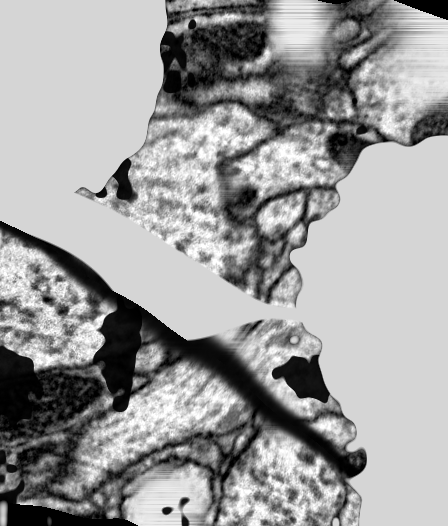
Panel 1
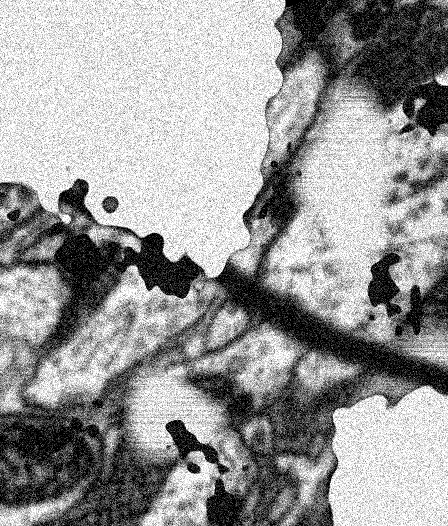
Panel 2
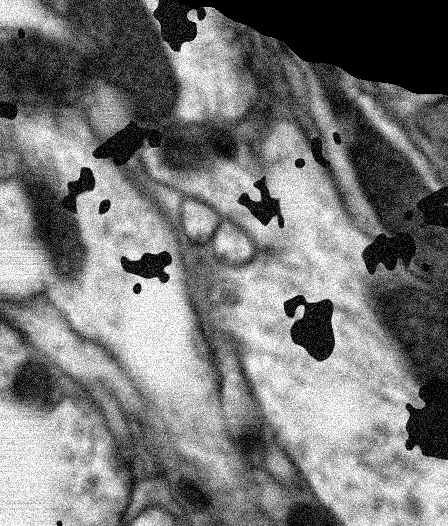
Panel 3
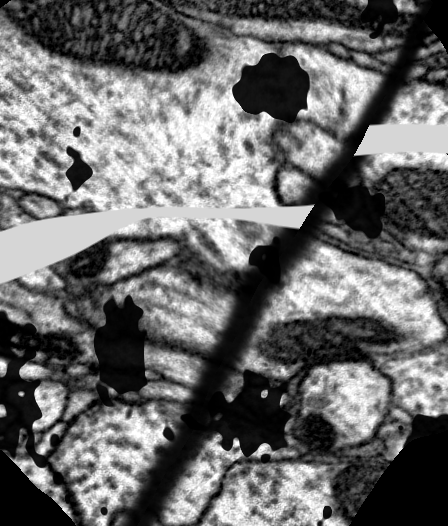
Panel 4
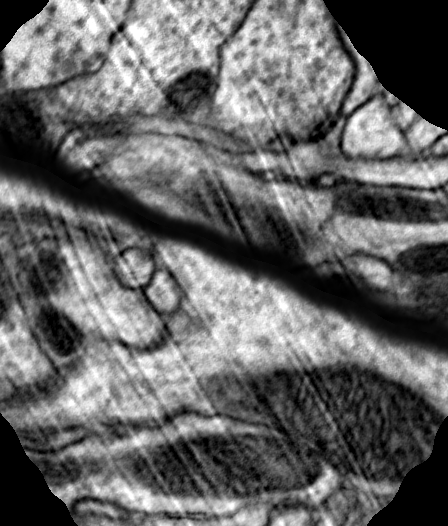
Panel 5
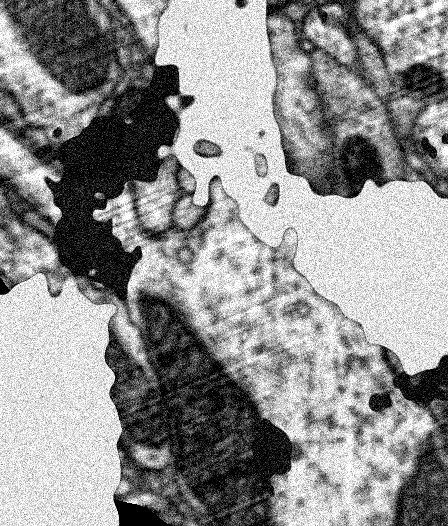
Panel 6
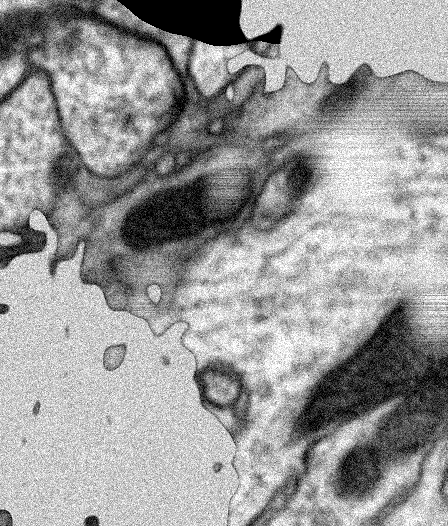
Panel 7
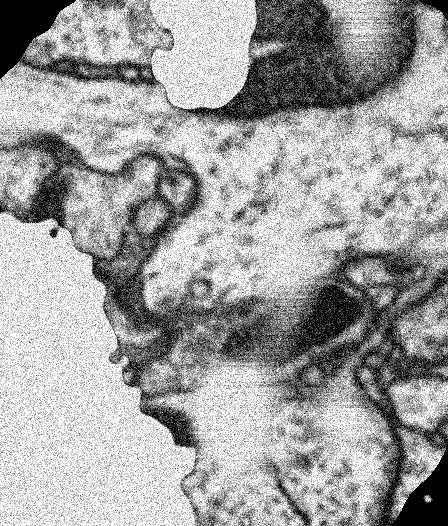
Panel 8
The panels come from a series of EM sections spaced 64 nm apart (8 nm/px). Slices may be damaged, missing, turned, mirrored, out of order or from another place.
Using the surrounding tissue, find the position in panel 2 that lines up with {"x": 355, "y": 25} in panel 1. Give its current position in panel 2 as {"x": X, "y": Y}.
{"x": 269, "y": 518}

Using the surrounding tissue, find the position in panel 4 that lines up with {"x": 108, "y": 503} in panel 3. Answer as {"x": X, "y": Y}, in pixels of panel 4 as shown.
{"x": 92, "y": 428}

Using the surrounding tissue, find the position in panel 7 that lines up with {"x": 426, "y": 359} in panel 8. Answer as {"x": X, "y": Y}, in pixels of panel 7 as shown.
{"x": 251, "y": 85}

